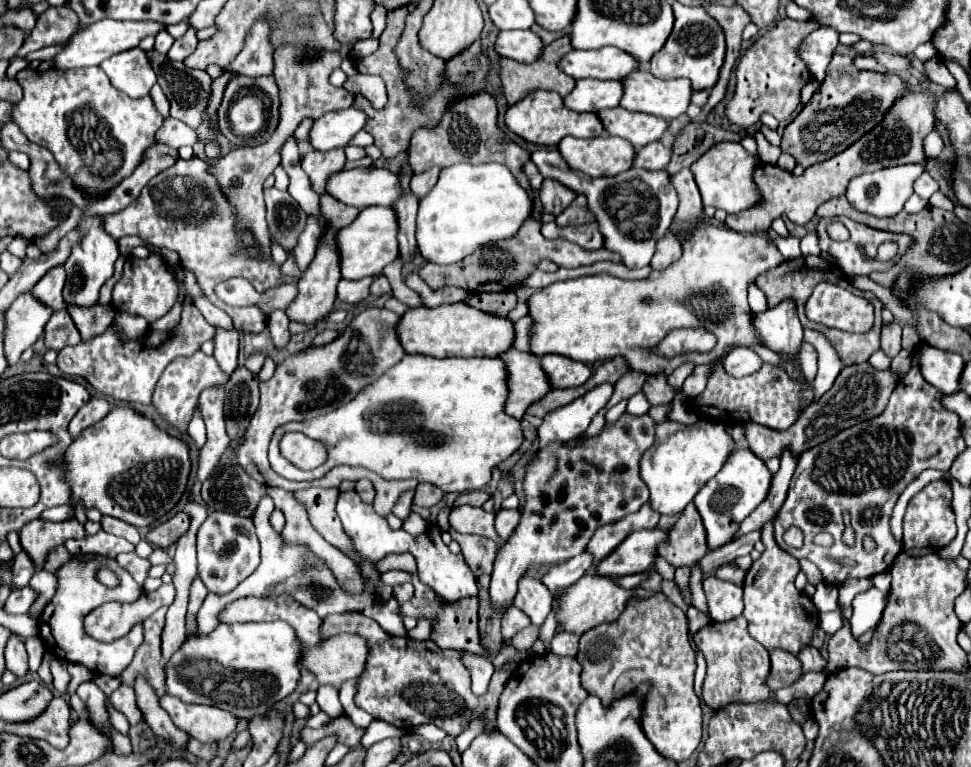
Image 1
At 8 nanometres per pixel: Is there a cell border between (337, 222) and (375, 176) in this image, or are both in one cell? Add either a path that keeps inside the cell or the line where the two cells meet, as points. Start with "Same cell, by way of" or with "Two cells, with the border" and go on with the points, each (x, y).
Two cells, with the border (324, 193), (328, 193), (331, 197), (345, 205), (350, 205), (360, 210)

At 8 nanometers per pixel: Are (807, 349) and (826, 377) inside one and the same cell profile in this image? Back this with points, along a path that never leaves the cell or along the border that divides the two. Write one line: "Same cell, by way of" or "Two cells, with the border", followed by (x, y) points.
Two cells, with the border (804, 342), (811, 343), (811, 345), (815, 347), (816, 352), (818, 353), (818, 373), (815, 377), (815, 380), (812, 382), (810, 386)

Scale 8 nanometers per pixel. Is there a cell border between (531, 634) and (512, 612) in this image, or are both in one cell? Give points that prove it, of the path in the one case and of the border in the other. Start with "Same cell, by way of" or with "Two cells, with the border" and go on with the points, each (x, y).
Two cells, with the border (506, 643), (507, 641), (510, 641), (510, 638), (513, 635), (516, 635), (520, 630), (526, 629), (527, 627), (529, 627), (529, 625), (532, 624)

